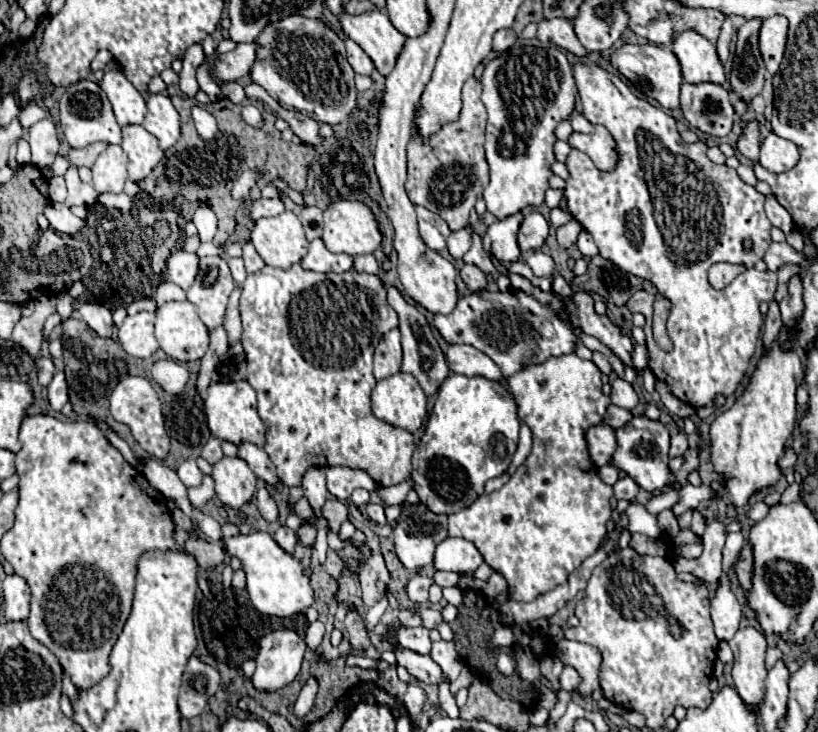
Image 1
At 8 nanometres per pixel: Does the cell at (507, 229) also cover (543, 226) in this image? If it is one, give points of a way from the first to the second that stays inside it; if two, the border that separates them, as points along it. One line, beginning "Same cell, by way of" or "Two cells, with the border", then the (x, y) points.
Two cells, with the border (524, 211), (524, 219), (521, 223), (521, 226), (519, 227), (518, 234), (519, 247), (524, 254)

